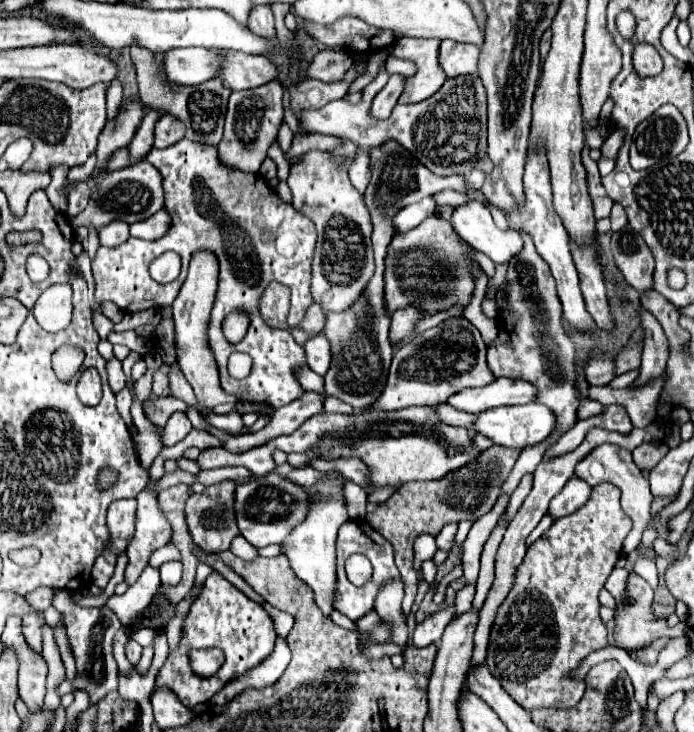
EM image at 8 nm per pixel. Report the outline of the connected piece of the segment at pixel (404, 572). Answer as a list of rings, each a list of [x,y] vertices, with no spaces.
[[[492,446],[480,454],[480,458],[474,464],[468,464],[466,468],[460,468],[458,472],[452,472],[450,476],[434,482],[406,482],[402,484],[388,502],[380,504],[376,512],[366,514],[368,524],[380,532],[396,552],[396,566],[400,570],[400,578],[404,584],[404,600],[402,600],[402,612],[408,618],[410,608],[414,604],[416,588],[418,588],[418,576],[412,568],[412,544],[420,534],[440,534],[444,524],[448,522],[460,522],[464,518],[480,518],[486,512],[492,510],[500,496],[500,488],[510,474],[514,462],[518,460],[520,452],[514,448],[504,446]]]

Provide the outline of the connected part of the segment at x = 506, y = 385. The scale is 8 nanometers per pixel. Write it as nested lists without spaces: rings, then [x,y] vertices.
[[[496,378],[494,384],[482,388],[466,388],[454,394],[448,404],[464,412],[484,412],[490,408],[510,406],[510,404],[528,404],[534,402],[538,390],[534,384],[528,384],[520,378]]]

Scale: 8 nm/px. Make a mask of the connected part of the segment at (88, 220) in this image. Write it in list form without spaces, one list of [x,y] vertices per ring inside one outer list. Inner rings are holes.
[[[136,164],[130,168],[122,168],[122,170],[114,170],[110,174],[106,174],[100,182],[100,186],[94,190],[88,208],[84,212],[80,212],[76,218],[70,218],[70,224],[74,228],[78,226],[94,226],[94,228],[102,228],[110,222],[118,220],[126,220],[128,224],[140,222],[150,218],[152,214],[156,214],[160,208],[164,206],[164,190],[162,190],[162,176],[160,172],[148,164]]]

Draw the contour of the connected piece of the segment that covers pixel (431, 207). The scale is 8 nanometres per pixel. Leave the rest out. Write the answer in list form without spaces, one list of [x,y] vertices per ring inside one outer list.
[[[432,196],[422,198],[420,202],[402,208],[402,210],[394,216],[394,226],[398,228],[398,232],[410,230],[410,228],[418,226],[422,220],[430,218],[430,216],[434,214],[434,210],[436,210],[434,198],[432,198]]]

